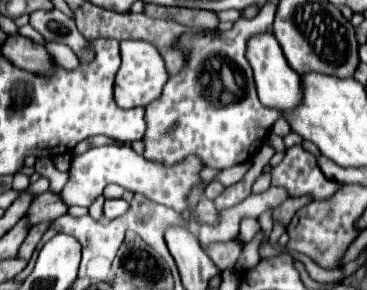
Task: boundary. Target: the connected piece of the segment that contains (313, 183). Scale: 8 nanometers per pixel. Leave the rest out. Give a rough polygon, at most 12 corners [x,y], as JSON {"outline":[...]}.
{"outline":[[303,146],[287,150],[271,184],[325,200],[339,188]]}

